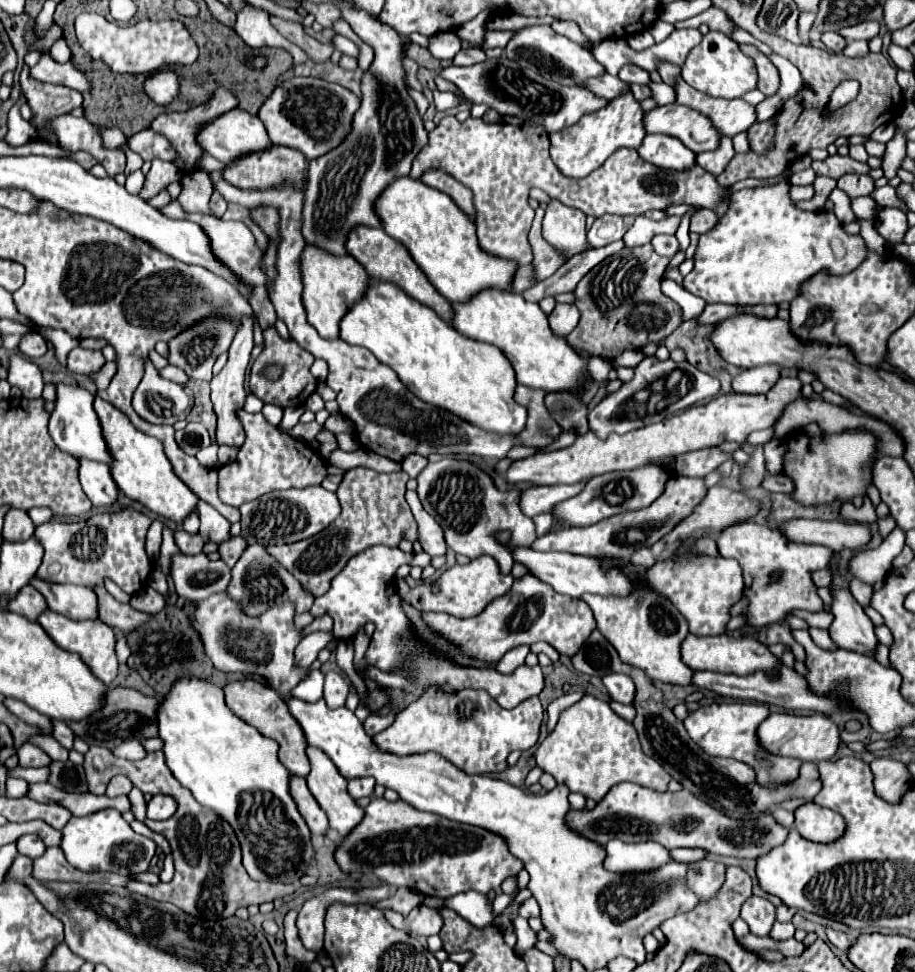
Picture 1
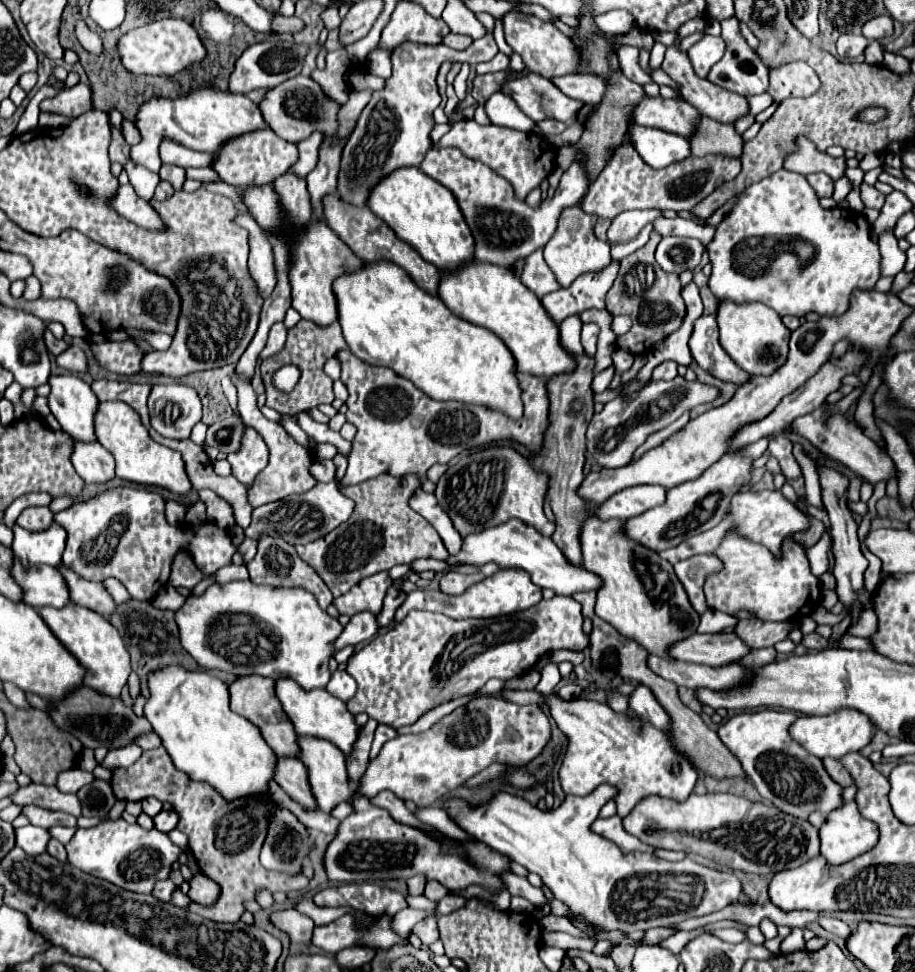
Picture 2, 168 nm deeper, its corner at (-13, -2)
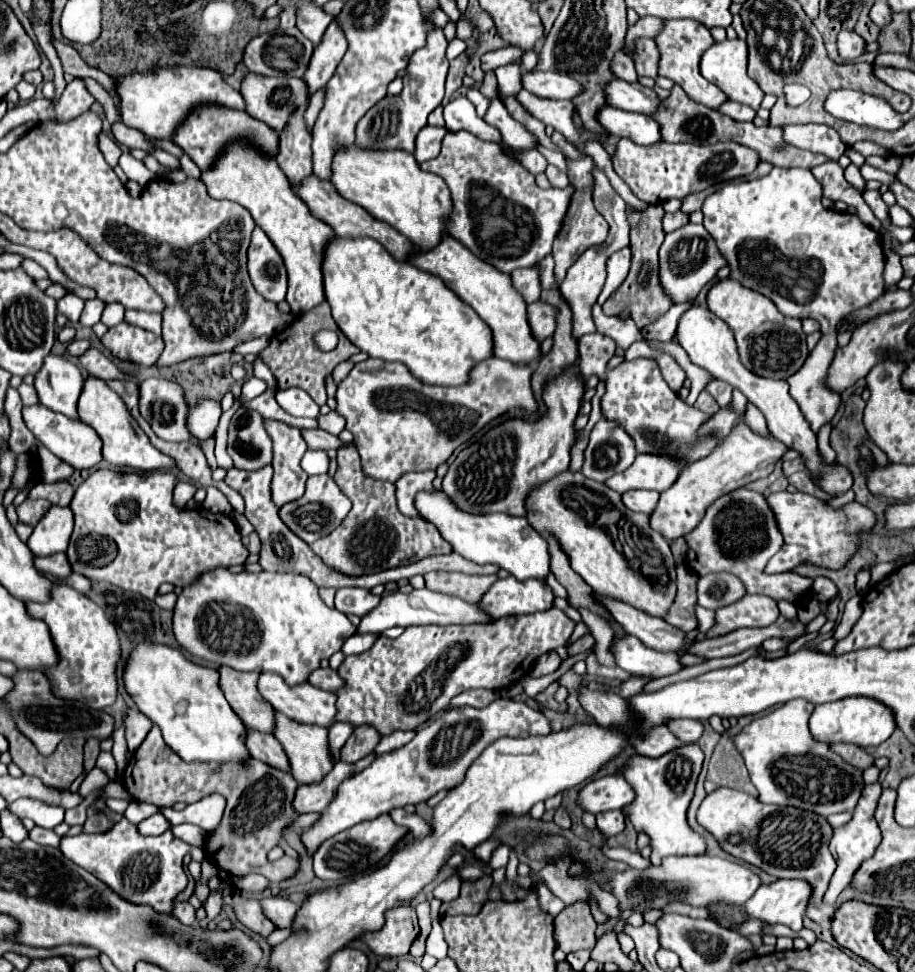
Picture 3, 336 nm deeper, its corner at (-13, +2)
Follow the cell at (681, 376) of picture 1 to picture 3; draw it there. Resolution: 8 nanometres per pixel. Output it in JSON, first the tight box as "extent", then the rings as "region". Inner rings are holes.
{"extent":[582,419,636,481],"region":[[[600,419],[590,433],[584,451],[582,473],[594,481],[606,481],[616,473],[626,471],[636,459],[634,441],[614,421]]]}

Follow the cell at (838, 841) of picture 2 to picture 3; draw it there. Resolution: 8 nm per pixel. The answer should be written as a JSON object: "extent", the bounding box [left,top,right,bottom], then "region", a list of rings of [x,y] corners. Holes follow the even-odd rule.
{"extent":[824,783,882,907],"region":[[[880,783],[866,785],[864,791],[862,791],[862,797],[860,797],[860,801],[858,801],[858,805],[856,805],[856,809],[854,809],[852,821],[846,823],[844,827],[834,829],[834,837],[832,837],[832,841],[830,841],[830,851],[832,851],[832,855],[836,857],[838,867],[836,867],[836,871],[834,871],[832,879],[830,879],[830,887],[828,887],[826,895],[824,895],[824,901],[826,901],[828,905],[832,905],[832,907],[836,905],[838,895],[850,885],[850,879],[854,877],[854,871],[862,865],[862,861],[866,861],[870,855],[874,855],[876,847],[878,847],[880,841],[882,841],[880,829],[878,829],[876,819],[874,819],[874,811],[876,811],[876,807],[878,807],[880,795],[882,795],[882,786]]]}

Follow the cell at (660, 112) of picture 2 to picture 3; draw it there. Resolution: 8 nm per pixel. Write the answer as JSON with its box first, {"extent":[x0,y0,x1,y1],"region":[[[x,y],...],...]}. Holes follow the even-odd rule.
{"extent":[604,79,660,115],"region":[[[612,79],[610,83],[606,83],[604,91],[606,91],[606,103],[622,111],[652,115],[660,105],[658,95],[648,87],[642,87],[640,83],[626,83],[622,79]]]}

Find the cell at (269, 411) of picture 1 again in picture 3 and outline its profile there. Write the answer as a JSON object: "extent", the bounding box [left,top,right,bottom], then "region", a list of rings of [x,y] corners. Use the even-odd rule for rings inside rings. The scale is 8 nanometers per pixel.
{"extent":[310,443,452,575],"region":[[[352,443],[338,451],[338,469],[334,473],[334,481],[352,501],[352,509],[336,531],[310,545],[312,551],[330,567],[346,575],[368,575],[384,571],[384,567],[390,569],[416,563],[418,559],[430,555],[452,553],[450,543],[442,539],[440,531],[432,523],[418,517],[406,517],[398,511],[392,483],[382,483],[362,475],[362,463]]]}

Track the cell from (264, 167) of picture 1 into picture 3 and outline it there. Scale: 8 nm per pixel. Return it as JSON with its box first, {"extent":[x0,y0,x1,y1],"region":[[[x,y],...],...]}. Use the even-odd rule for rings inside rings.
{"extent":[174,107,278,171],"region":[[[198,107],[198,111],[194,111],[194,115],[190,115],[190,119],[186,119],[186,123],[180,127],[180,131],[174,133],[174,143],[202,171],[206,171],[214,163],[216,155],[222,151],[224,143],[234,139],[234,137],[244,137],[244,139],[252,141],[254,145],[258,145],[268,155],[276,155],[276,151],[278,151],[278,133],[274,133],[262,121],[252,119],[248,113],[244,113],[244,111],[230,111],[228,107]]]}

